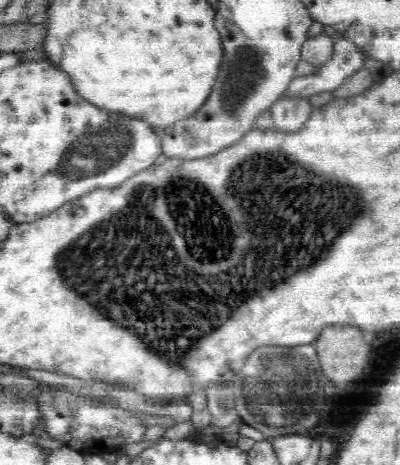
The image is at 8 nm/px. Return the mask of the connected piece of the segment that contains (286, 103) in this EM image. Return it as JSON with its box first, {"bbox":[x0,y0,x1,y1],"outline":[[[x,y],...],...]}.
{"bbox":[270,99,312,132],"outline":[[[308,99],[278,100],[270,108],[272,128],[282,132],[300,130],[312,114]]]}

